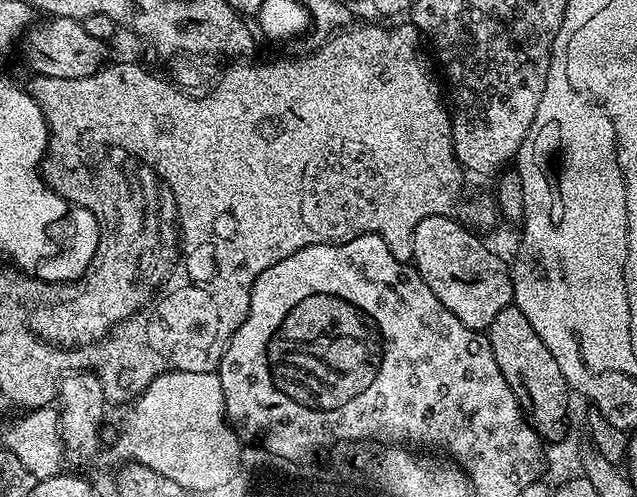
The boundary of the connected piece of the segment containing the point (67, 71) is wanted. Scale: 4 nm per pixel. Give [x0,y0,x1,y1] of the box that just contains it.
[22,16,105,78]

